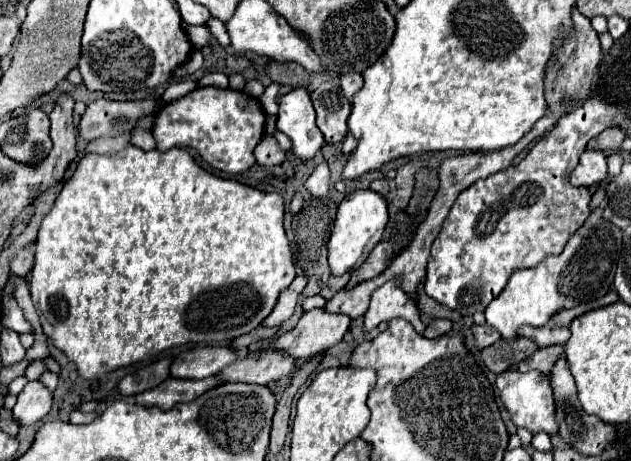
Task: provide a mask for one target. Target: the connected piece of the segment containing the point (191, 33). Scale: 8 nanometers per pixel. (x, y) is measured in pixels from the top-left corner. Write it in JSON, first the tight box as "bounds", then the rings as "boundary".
{"bounds":[181,21,211,49],"boundary":[[[181,21],[181,24],[187,37],[189,37],[189,41],[195,45],[195,49],[201,49],[211,41],[211,33],[209,33],[206,25],[190,26],[184,21]]]}

